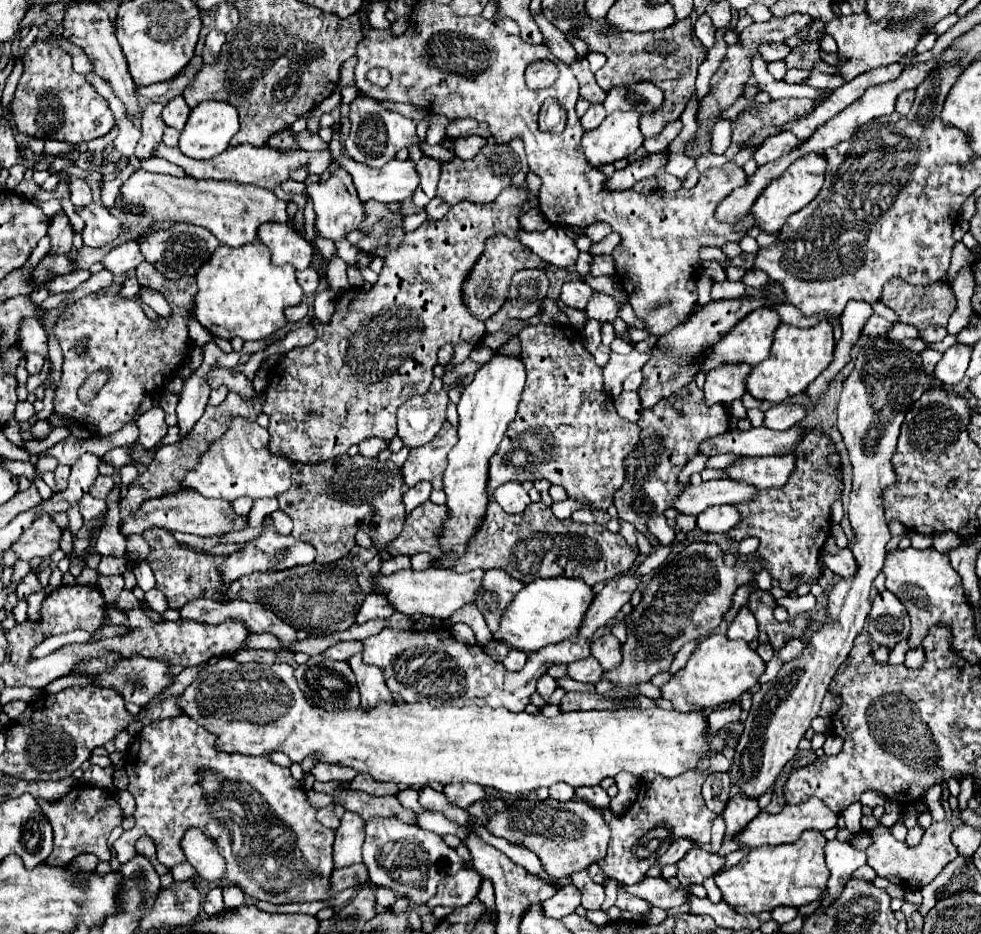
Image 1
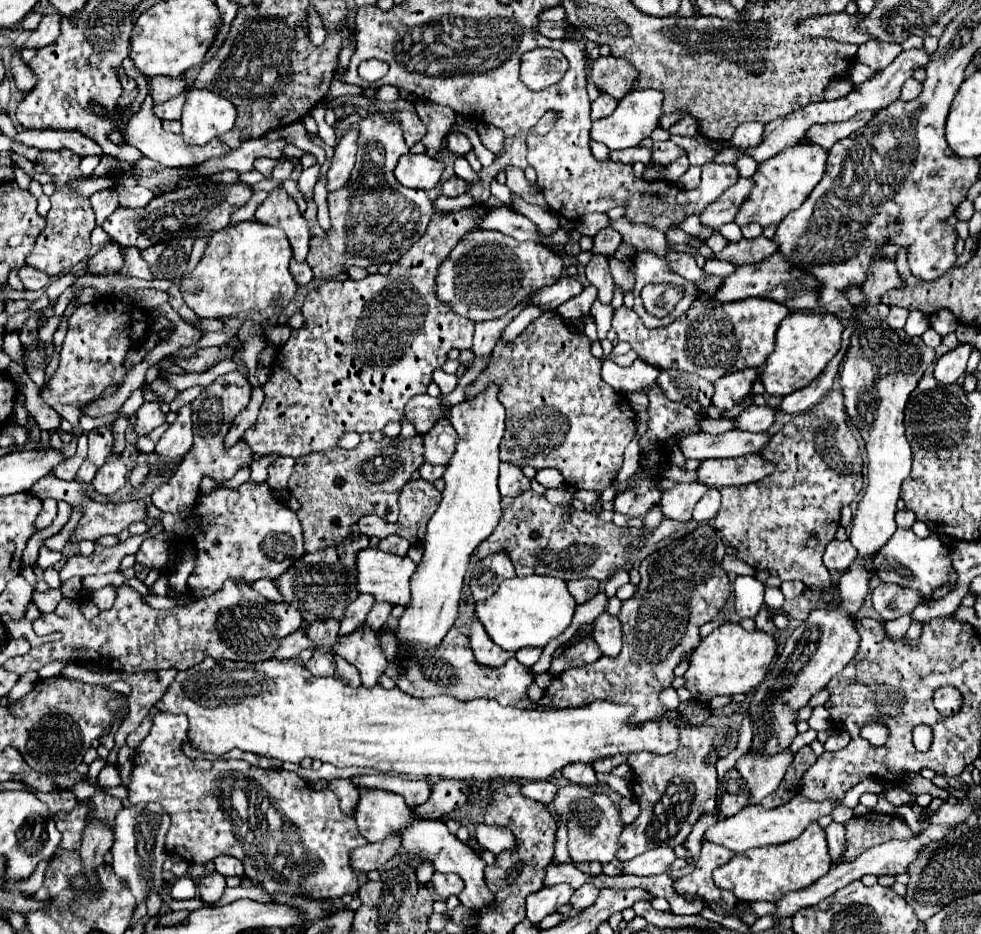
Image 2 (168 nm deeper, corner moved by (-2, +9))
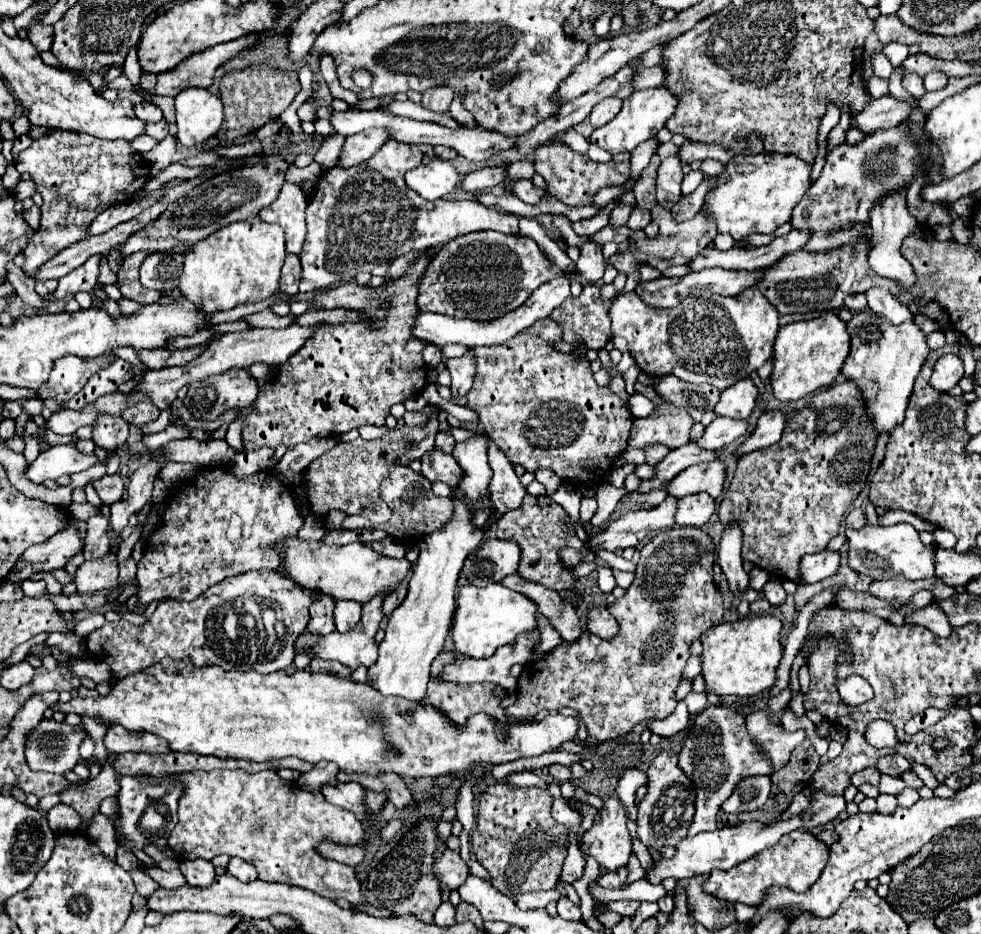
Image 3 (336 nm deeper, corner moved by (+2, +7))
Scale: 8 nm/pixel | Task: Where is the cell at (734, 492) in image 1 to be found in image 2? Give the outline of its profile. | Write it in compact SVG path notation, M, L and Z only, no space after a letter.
M686 482L686 484L676 484L672 490L664 494L660 500L664 518L672 520L690 520L692 510L698 504L698 500L708 492L708 486L702 482Z

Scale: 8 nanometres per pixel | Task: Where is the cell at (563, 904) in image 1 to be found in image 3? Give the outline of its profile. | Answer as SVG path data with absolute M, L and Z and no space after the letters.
M546 890L546 892L528 892L528 894L520 894L514 898L514 904L520 910L530 910L530 908L544 908L548 902L558 900L560 892L558 890Z

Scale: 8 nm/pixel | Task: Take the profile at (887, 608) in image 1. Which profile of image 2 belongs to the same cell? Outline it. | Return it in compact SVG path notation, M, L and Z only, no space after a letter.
M880 584L872 590L872 606L882 622L910 614L918 602L920 596L916 594L916 590L904 590L896 584Z

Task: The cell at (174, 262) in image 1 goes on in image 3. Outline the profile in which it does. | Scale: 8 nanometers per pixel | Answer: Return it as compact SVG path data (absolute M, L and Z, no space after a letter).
M152 254L140 266L140 282L152 290L176 290L184 254Z

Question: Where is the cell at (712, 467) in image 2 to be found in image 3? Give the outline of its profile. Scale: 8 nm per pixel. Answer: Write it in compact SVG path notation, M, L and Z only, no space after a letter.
M714 460L682 470L678 476L670 480L666 492L674 498L684 498L688 494L698 492L706 492L712 498L718 498L722 492L722 484L724 484L724 464Z

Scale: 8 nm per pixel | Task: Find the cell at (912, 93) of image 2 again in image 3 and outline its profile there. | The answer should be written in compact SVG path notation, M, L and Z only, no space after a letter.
M906 74L904 80L902 80L902 84L904 84L904 88L906 88L914 98L924 96L924 92L926 92L926 88L924 88L924 84L922 84L922 78L916 76L916 74Z

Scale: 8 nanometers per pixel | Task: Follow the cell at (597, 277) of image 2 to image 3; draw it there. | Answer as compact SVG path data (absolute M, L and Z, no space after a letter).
M586 242L580 246L580 260L576 262L578 272L588 280L588 282L596 282L602 278L604 274L604 256L602 256L602 248L596 242Z

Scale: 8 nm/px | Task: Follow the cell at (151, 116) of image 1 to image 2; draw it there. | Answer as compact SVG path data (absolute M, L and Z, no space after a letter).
M152 78L150 80L150 96L154 100L154 106L164 104L166 100L178 96L180 92L184 92L182 78Z

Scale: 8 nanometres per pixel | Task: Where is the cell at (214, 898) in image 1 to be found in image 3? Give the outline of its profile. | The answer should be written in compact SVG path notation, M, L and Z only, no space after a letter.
M202 858L180 862L180 872L184 874L184 878L190 886L208 886L216 878L212 862L202 860Z

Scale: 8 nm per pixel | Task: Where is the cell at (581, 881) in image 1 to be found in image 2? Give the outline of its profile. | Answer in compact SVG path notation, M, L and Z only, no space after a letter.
M584 884L584 886L580 886L580 888L574 892L570 904L572 904L574 908L588 908L588 906L592 906L592 904L596 902L598 894L600 894L600 888L596 888L594 884Z

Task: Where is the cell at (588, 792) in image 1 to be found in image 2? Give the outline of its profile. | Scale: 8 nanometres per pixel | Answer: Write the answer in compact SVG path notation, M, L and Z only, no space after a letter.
M570 764L562 770L562 776L572 784L584 784L584 786L596 784L596 772L590 764Z

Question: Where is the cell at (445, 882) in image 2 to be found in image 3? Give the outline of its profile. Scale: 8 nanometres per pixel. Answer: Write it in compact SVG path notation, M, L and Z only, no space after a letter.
M446 848L444 854L434 862L432 872L450 890L458 890L460 884L464 884L464 880L470 874L466 862L460 858L460 850L450 850L450 848Z

